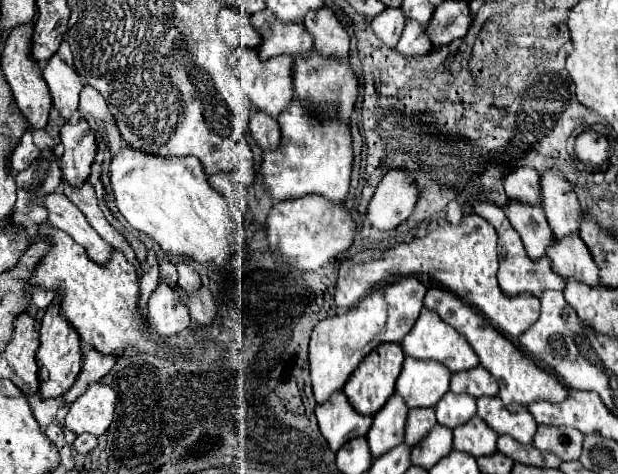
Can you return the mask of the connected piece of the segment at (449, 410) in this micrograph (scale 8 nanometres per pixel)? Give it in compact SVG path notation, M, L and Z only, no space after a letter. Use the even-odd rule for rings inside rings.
M449 391L435 405L435 413L439 425L447 429L455 429L467 423L475 415L475 399L471 399L471 395L455 395L453 391ZM439 409L441 409L441 419L439 419Z

